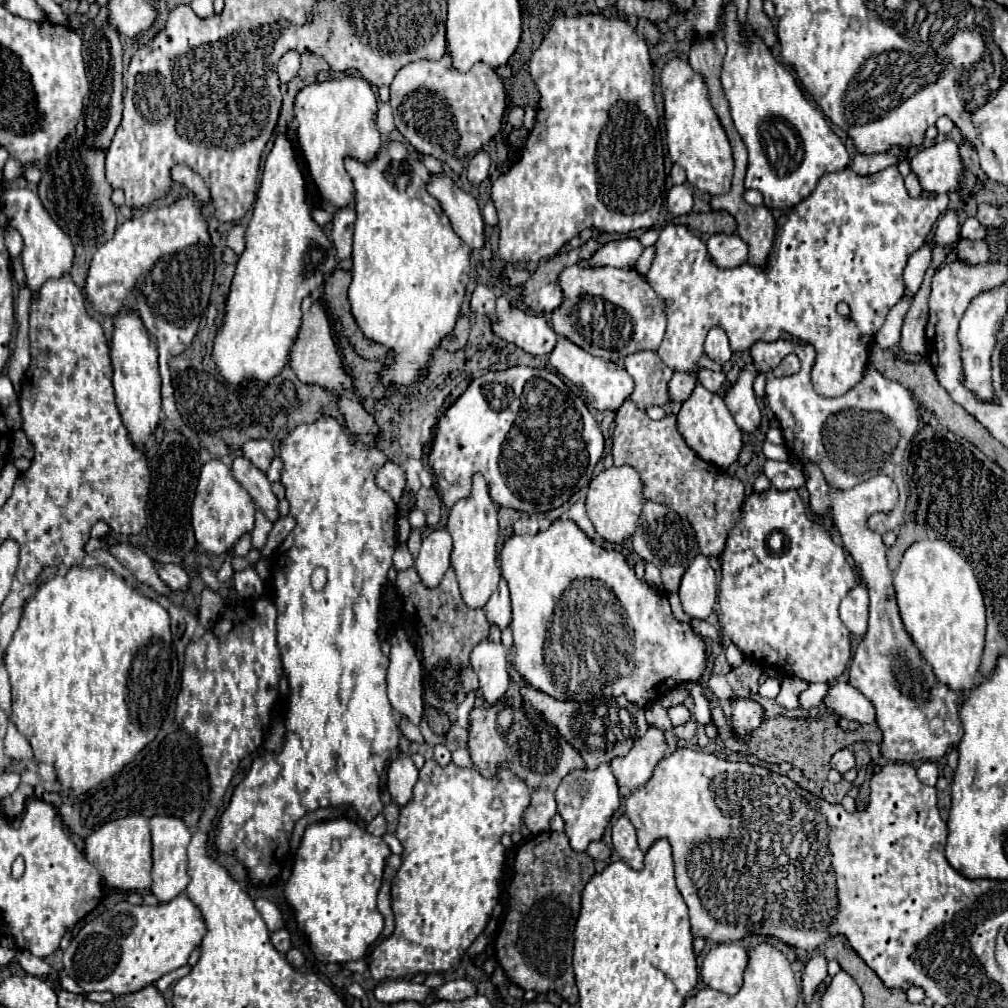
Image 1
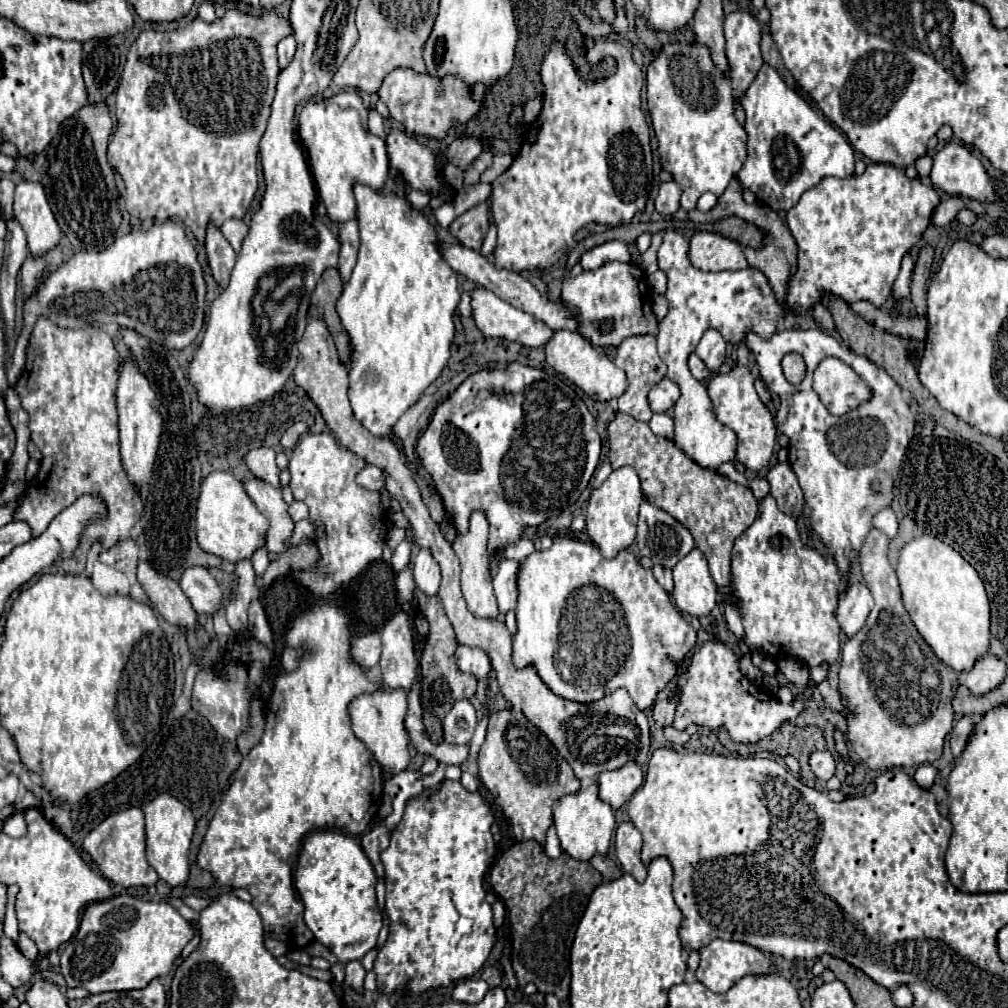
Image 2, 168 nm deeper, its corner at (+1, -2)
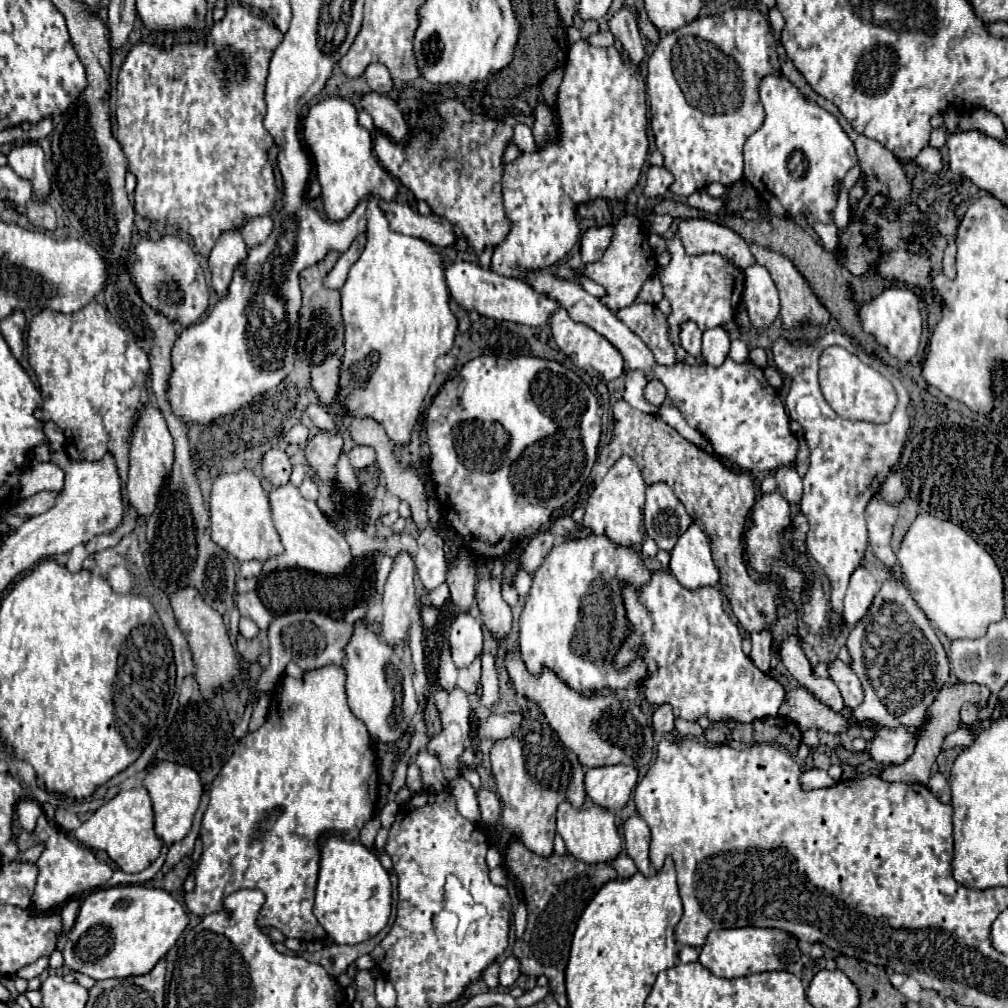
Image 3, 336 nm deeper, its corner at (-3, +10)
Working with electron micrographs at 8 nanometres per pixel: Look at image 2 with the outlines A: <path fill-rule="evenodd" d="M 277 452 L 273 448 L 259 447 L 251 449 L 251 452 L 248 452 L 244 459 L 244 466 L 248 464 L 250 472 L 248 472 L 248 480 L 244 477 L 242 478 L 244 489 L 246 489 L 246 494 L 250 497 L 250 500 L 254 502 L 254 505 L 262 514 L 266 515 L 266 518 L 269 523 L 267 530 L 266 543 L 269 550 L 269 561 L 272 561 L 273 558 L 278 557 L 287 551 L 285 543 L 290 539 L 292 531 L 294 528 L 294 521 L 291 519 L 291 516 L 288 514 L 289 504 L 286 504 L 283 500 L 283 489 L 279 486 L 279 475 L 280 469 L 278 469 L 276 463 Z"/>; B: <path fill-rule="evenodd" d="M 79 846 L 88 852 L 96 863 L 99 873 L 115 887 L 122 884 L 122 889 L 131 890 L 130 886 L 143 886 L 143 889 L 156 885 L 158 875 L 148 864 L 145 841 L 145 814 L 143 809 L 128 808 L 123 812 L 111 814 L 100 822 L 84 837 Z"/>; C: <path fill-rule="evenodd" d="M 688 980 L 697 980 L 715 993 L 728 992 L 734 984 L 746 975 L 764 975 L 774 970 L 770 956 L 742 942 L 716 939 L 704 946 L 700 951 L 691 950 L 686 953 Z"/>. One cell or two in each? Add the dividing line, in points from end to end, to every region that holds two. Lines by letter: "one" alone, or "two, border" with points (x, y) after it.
A: two, border (249, 475), (259, 477), (274, 487), (278, 487)
B: one
C: two, border (699, 951), (699, 964), (694, 970), (694, 979)

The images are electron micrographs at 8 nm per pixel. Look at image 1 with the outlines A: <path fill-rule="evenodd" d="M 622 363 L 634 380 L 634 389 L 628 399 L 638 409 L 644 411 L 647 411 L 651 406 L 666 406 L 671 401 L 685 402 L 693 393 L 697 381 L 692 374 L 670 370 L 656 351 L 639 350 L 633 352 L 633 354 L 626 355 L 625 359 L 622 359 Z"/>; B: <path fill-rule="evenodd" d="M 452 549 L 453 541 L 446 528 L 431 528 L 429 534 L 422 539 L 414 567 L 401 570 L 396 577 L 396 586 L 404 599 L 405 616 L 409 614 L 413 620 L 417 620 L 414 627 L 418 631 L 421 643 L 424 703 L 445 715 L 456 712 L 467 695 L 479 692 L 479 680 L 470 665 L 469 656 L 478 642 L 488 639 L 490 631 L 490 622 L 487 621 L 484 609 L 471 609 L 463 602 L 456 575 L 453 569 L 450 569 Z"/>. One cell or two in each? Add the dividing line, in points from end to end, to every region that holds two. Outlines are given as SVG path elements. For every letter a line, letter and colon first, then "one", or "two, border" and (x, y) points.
A: two, border (674, 372), (667, 383), (667, 393), (670, 401)
B: two, border (414, 566), (420, 581), (429, 588), (435, 587), (449, 568)

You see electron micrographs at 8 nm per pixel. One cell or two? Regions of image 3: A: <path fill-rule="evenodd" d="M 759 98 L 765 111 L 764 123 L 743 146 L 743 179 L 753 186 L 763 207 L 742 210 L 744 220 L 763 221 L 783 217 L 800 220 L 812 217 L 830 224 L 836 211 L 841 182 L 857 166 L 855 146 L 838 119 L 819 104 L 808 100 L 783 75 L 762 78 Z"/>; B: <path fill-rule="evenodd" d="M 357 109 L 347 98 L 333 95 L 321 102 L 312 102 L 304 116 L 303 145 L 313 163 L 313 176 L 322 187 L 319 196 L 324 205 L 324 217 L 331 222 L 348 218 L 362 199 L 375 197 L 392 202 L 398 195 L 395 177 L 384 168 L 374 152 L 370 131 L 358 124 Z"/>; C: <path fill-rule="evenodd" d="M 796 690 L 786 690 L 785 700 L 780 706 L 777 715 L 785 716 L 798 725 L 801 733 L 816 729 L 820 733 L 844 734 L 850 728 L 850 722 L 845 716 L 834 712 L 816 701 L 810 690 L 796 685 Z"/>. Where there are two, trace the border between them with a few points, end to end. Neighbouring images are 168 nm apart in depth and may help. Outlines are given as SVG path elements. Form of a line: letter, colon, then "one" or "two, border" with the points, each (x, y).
A: one
B: one
C: one

